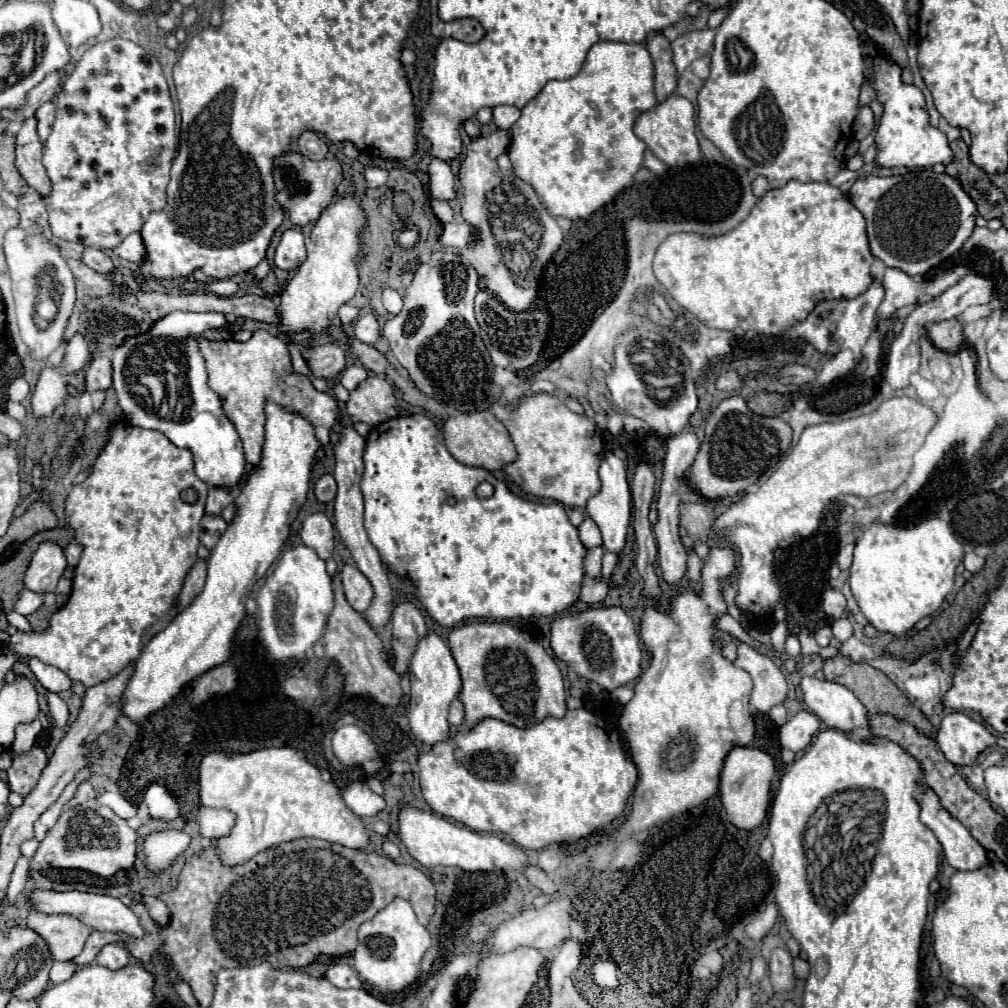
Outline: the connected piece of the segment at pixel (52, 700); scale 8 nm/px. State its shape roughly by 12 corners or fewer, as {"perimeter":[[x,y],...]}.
{"perimeter":[[47,692],[50,715],[63,728],[69,719],[66,703]]}

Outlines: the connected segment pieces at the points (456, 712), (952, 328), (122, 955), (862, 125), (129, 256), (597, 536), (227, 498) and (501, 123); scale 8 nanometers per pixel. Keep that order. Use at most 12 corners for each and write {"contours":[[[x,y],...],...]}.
{"contours":[[[459,700],[451,702],[449,724],[463,724],[463,704]],[[943,320],[927,326],[929,338],[943,352],[965,348],[961,324]],[[105,944],[97,962],[117,970],[129,962],[123,944]],[[863,106],[855,118],[857,138],[865,138],[875,128],[875,116]],[[139,232],[129,234],[115,250],[119,258],[141,264],[147,258]],[[591,518],[577,530],[585,548],[601,546],[601,532]],[[227,488],[209,490],[205,514],[221,514],[233,504],[235,494]],[[495,106],[493,124],[509,130],[519,120],[515,106]]]}

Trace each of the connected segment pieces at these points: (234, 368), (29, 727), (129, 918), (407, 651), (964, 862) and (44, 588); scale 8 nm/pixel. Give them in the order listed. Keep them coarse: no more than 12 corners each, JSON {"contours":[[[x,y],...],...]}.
{"contours":[[[197,340],[209,388],[261,460],[265,404],[307,418],[325,456],[337,400],[297,374],[285,342]],[[39,718],[17,728],[13,756],[29,752],[39,732]],[[35,890],[43,914],[143,938],[135,912],[119,898]],[[395,602],[393,668],[409,672],[417,642],[427,634],[413,602]],[[927,784],[913,796],[921,822],[955,870],[989,864],[987,850]],[[43,542],[25,572],[25,588],[55,592],[67,562],[55,542]]]}

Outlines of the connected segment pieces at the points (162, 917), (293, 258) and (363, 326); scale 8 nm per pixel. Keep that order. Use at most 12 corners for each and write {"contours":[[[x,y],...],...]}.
{"contours":[[[143,896],[157,928],[169,922],[169,910],[159,898]],[[285,230],[275,252],[275,266],[297,270],[305,260],[305,238]],[[361,314],[353,334],[365,344],[375,344],[381,336],[375,314]]]}

